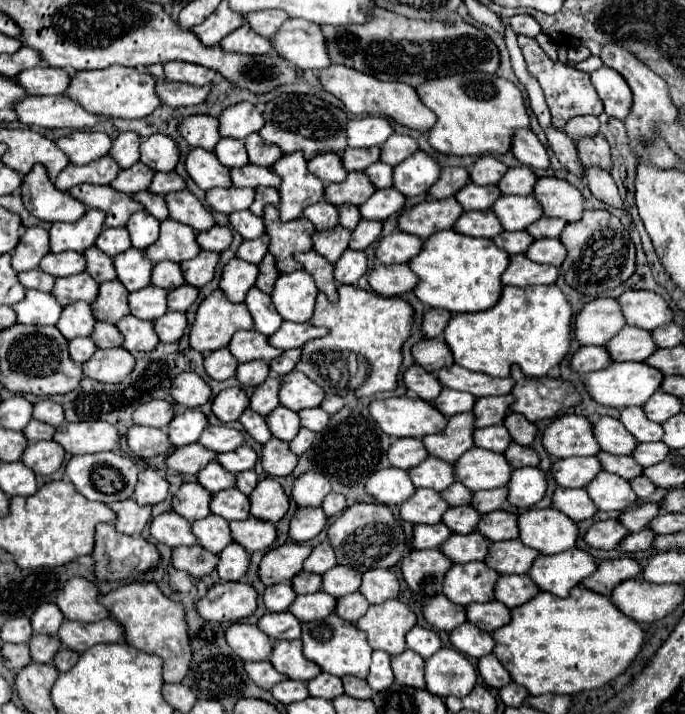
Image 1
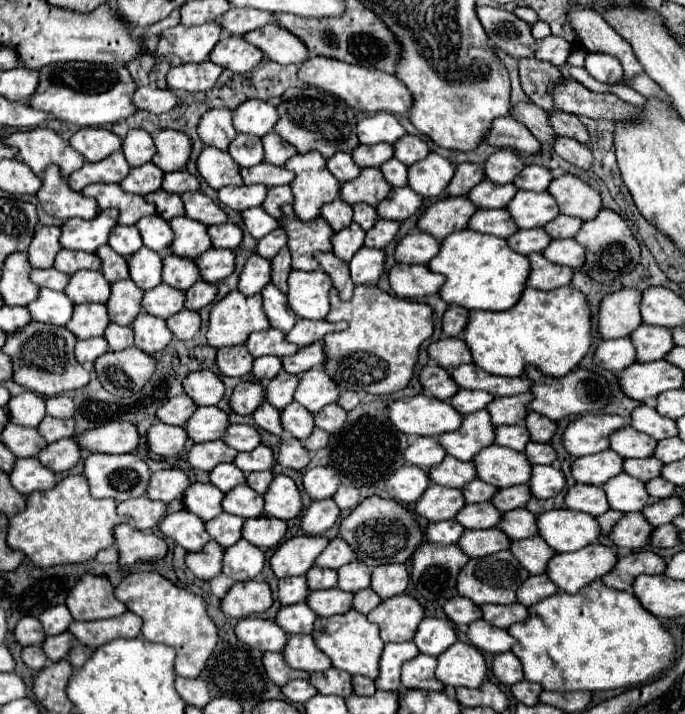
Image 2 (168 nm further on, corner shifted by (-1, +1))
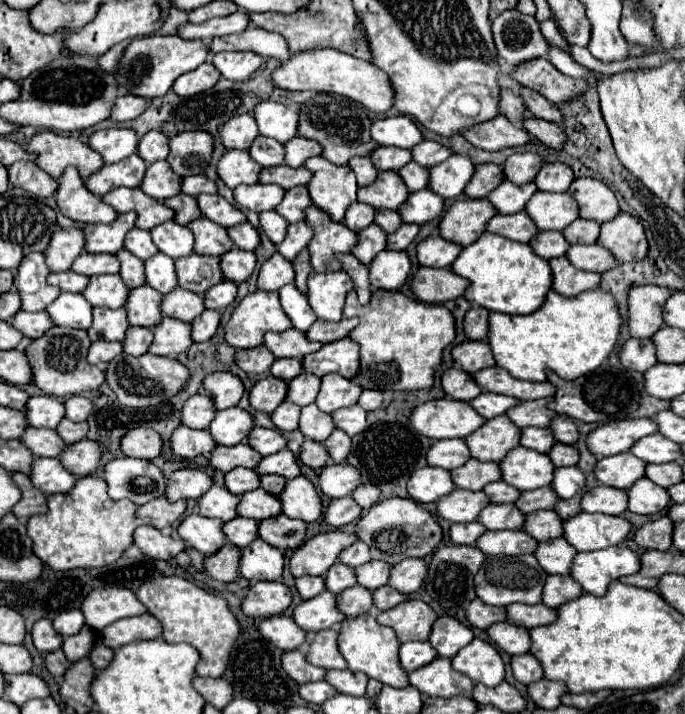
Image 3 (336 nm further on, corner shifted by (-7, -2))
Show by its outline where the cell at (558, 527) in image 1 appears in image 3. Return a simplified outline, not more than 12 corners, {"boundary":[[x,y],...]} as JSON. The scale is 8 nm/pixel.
{"boundary":[[580,512],[564,520],[576,552],[626,540],[624,516]]}

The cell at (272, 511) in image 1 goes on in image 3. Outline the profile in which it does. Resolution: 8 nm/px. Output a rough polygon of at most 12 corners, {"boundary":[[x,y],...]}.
{"boundary":[[304,476],[286,482],[282,514],[314,522],[322,502]]}

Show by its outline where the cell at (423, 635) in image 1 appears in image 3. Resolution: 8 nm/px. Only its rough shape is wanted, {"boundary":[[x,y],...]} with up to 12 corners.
{"boundary":[[442,616],[428,642],[438,656],[454,658],[474,638],[456,618]]}

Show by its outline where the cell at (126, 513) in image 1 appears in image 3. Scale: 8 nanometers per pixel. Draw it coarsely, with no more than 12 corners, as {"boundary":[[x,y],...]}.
{"boundary":[[166,498],[138,506],[136,516],[154,528],[172,526],[186,510],[184,500]]}

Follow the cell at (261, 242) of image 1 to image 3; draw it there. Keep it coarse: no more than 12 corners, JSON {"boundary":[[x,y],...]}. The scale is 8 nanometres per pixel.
{"boundary":[[304,222],[288,224],[276,252],[288,260],[308,244],[312,230]]}

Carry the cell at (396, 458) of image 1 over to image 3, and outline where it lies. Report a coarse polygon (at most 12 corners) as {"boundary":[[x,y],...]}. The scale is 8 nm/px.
{"boundary":[[436,440],[428,466],[454,470],[470,458],[464,440]]}

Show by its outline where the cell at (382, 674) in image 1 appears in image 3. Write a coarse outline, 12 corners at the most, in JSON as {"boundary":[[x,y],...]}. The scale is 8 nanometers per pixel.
{"boundary":[[430,642],[400,644],[400,664],[406,672],[436,658]]}

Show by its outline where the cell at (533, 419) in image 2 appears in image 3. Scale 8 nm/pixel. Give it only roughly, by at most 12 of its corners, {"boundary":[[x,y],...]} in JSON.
{"boundary":[[556,416],[550,430],[556,442],[574,444],[578,428],[568,416]]}

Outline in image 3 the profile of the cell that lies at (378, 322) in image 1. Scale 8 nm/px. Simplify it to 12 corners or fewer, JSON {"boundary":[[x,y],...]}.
{"boundary":[[398,290],[354,292],[354,380],[372,390],[432,386],[454,318]]}

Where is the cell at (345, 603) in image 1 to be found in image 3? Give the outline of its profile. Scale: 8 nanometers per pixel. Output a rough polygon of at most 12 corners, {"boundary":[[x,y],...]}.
{"boundary":[[390,586],[372,592],[380,612],[404,600],[404,594]]}

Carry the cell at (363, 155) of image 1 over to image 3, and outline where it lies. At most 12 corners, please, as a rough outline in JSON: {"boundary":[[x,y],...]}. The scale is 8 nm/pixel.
{"boundary":[[378,146],[372,154],[376,170],[398,170],[412,160],[404,148]]}

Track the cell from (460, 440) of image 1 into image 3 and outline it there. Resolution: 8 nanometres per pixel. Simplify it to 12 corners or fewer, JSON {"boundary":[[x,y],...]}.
{"boundary":[[506,415],[464,438],[480,462],[500,462],[518,446],[520,428]]}

